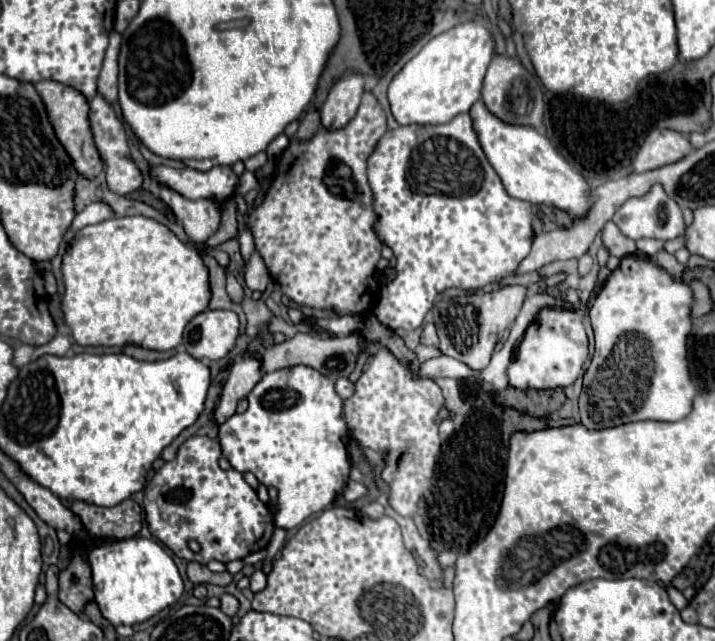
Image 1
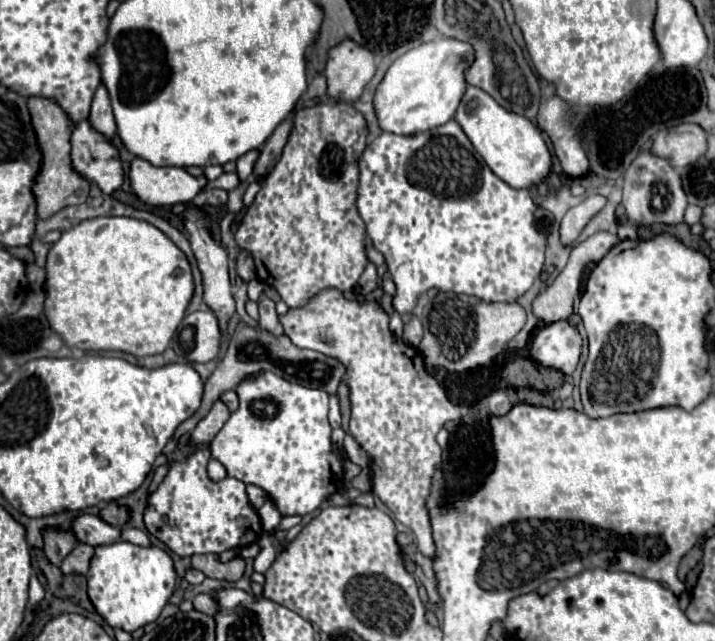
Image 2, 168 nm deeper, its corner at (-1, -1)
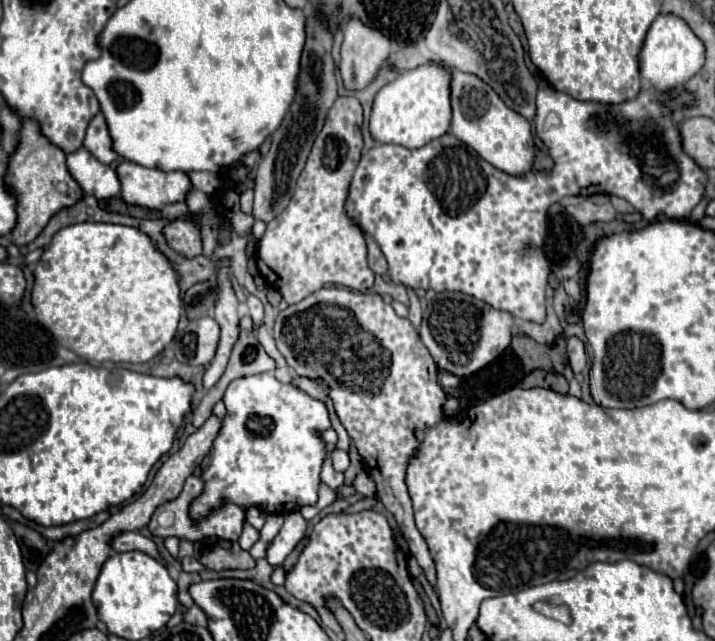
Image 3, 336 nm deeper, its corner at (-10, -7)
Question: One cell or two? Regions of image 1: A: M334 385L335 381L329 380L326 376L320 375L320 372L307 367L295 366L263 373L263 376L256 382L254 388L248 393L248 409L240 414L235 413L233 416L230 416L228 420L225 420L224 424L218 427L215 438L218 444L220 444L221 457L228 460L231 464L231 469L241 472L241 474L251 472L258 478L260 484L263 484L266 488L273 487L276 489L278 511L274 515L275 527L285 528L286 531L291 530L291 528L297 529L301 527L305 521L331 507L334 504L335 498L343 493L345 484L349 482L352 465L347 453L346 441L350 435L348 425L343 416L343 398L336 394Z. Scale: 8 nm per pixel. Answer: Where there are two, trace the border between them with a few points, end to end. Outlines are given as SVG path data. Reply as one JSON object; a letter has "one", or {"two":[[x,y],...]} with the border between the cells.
{"A":"one"}

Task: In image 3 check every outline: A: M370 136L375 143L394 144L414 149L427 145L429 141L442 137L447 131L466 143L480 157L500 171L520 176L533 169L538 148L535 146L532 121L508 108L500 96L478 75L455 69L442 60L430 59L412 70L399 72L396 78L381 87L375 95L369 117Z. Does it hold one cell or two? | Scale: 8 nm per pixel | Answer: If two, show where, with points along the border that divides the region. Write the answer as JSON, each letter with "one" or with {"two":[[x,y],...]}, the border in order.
{"A":{"two":[[437,60],[449,73],[451,119],[448,130]]}}

